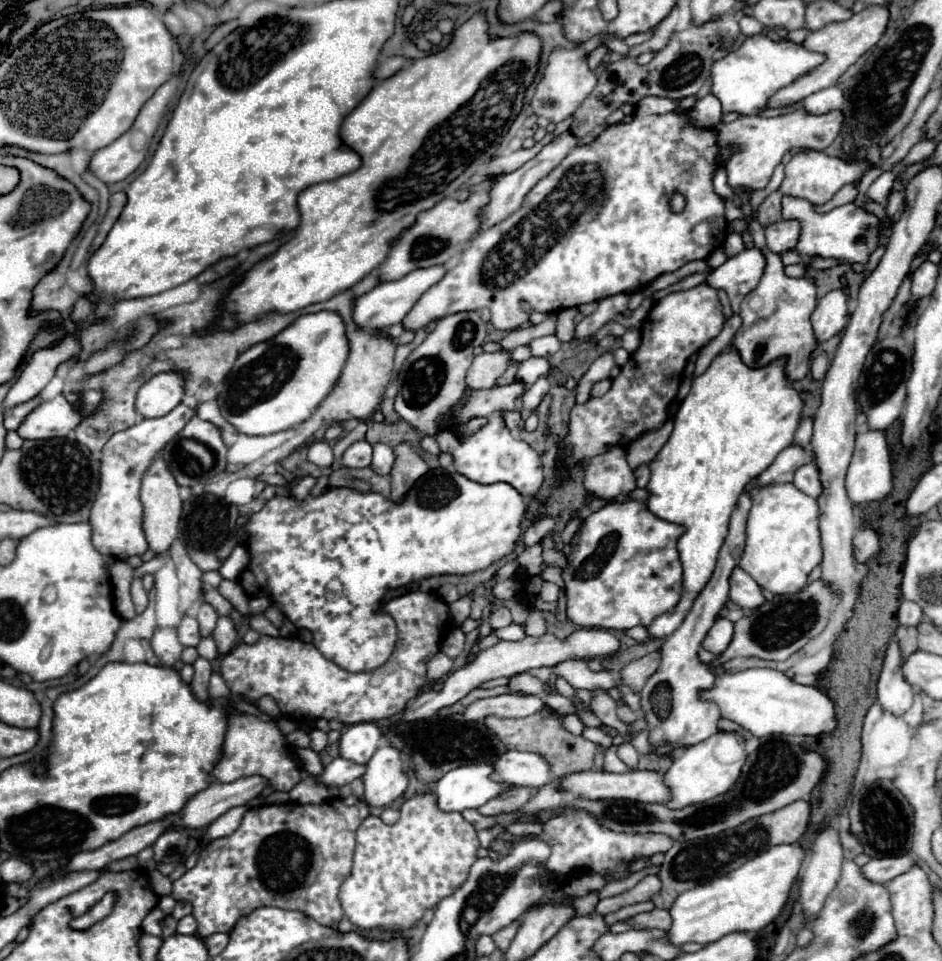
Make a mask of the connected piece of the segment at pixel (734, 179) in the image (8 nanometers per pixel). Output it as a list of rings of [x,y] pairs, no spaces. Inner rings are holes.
[[[794,110],[776,118],[762,116],[740,116],[730,124],[716,124],[720,134],[720,144],[738,144],[740,150],[732,154],[726,164],[728,184],[732,188],[766,188],[772,178],[774,168],[782,162],[782,156],[790,150],[824,150],[828,148],[844,124],[842,110],[832,110],[826,114],[810,114],[806,110]]]

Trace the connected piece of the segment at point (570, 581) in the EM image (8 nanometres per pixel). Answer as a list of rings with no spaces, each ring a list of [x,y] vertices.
[[[610,500],[600,510],[584,518],[578,530],[576,552],[570,556],[564,568],[568,618],[584,628],[606,628],[606,630],[630,630],[636,626],[648,628],[654,618],[674,612],[682,598],[682,562],[678,554],[678,538],[684,534],[684,526],[666,522],[654,516],[644,502]]]

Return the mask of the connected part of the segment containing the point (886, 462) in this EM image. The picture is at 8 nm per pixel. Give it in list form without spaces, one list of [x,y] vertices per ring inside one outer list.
[[[866,430],[856,434],[856,448],[852,462],[846,472],[846,492],[848,498],[858,502],[870,502],[870,500],[882,500],[892,490],[892,466],[890,466],[890,452],[886,444],[886,436],[882,430]]]

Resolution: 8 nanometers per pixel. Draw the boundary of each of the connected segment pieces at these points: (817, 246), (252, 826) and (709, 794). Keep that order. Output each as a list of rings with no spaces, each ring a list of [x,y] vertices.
[[[784,198],[782,200],[782,216],[786,220],[796,218],[802,224],[802,234],[798,240],[798,254],[802,256],[822,256],[822,258],[836,258],[846,264],[862,264],[866,266],[870,260],[870,254],[878,248],[880,242],[880,220],[876,214],[856,206],[846,204],[840,208],[834,208],[828,214],[816,214],[814,206],[808,200],[800,198]]]
[[[338,798],[322,804],[278,804],[250,808],[240,828],[224,838],[214,840],[202,850],[196,866],[174,882],[172,896],[192,904],[192,916],[198,922],[198,936],[208,938],[216,932],[230,932],[234,924],[260,906],[276,906],[284,910],[300,910],[318,924],[336,926],[342,916],[338,890],[352,870],[356,830],[368,816],[368,804],[358,800],[354,806],[344,806]]]
[[[718,732],[706,738],[706,742],[688,746],[682,756],[674,758],[672,766],[664,774],[664,782],[672,790],[672,798],[666,802],[666,806],[684,808],[688,804],[698,804],[716,798],[718,794],[724,794],[740,778],[744,762],[746,762],[746,738],[738,732]]]

